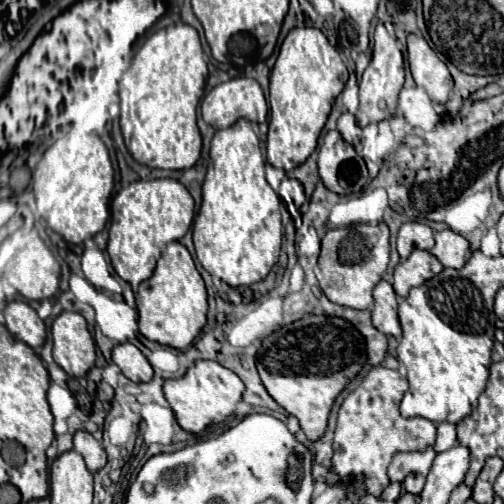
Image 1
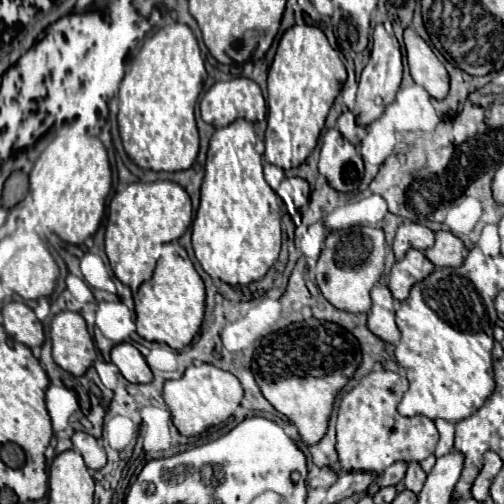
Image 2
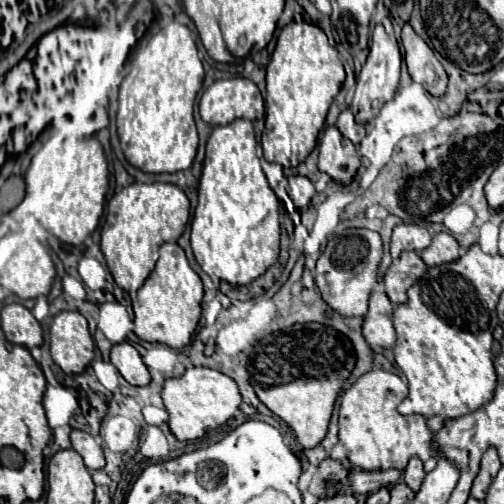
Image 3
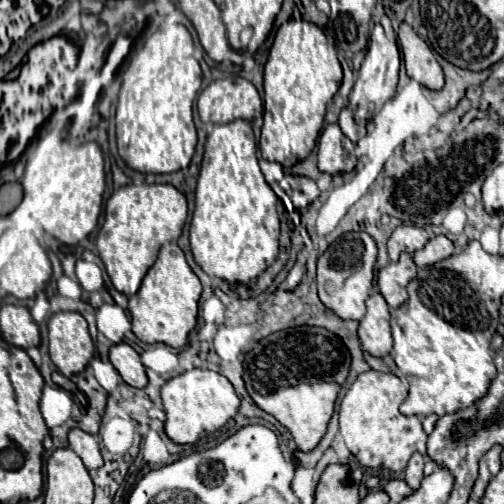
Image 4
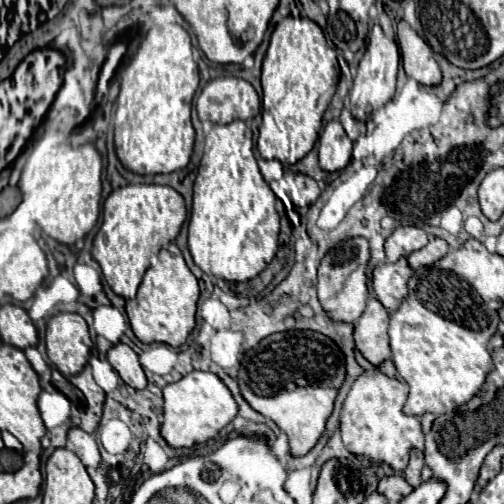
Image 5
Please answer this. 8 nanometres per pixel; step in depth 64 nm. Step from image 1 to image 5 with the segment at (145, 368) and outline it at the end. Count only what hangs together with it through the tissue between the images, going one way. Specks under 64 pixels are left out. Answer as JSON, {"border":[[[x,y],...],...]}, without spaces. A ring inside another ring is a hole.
{"border":[[[114,344],[108,350],[108,362],[120,374],[120,378],[132,388],[146,388],[146,376],[138,362],[138,354],[128,344]]]}

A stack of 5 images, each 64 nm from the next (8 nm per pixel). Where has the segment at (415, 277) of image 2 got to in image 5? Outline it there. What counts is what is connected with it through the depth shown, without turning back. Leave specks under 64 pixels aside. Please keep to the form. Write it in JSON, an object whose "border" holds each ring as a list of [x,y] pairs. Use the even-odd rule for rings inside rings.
{"border":[[[402,256],[394,264],[380,264],[374,268],[372,286],[376,292],[376,298],[384,304],[386,310],[396,310],[400,302],[408,296],[408,278],[412,276],[412,268],[408,266],[408,260]]]}

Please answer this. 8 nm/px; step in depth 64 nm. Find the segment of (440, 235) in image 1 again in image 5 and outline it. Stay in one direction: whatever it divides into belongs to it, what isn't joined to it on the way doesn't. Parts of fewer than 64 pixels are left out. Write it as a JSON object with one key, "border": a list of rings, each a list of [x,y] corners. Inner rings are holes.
{"border":[[[430,238],[430,242],[424,248],[416,250],[416,252],[412,252],[408,256],[408,262],[410,262],[410,266],[414,270],[416,268],[422,268],[422,266],[432,266],[442,256],[446,256],[448,250],[450,250],[450,246],[448,246],[446,240],[442,240],[442,238]]]}

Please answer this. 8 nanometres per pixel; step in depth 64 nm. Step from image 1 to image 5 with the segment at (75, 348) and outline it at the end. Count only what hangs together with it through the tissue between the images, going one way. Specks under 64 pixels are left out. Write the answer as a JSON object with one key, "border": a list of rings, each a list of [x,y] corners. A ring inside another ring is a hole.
{"border":[[[60,312],[48,320],[46,348],[48,358],[64,376],[78,374],[92,352],[88,324],[80,314]]]}

